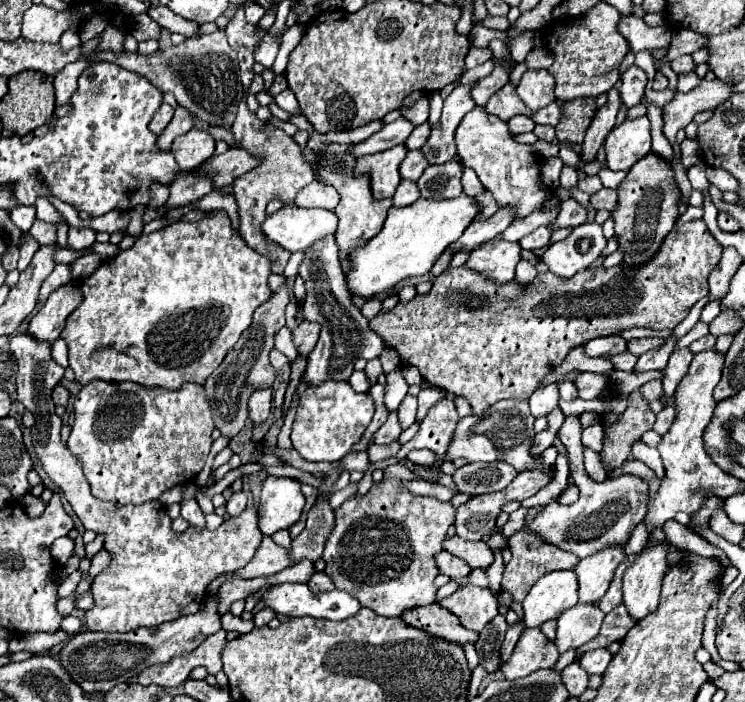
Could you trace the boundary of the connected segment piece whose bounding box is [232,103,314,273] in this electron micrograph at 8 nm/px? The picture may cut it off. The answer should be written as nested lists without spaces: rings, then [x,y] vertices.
[[[240,103],[238,107],[238,115],[232,125],[232,135],[238,149],[252,153],[252,157],[260,157],[260,165],[256,165],[256,169],[244,173],[244,177],[236,177],[236,181],[232,183],[234,197],[238,203],[238,215],[240,215],[240,233],[244,235],[244,241],[252,249],[266,255],[272,261],[272,273],[282,273],[291,252],[268,241],[263,234],[261,225],[264,221],[264,209],[272,199],[280,199],[282,205],[294,205],[296,193],[314,181],[312,165],[306,161],[302,147],[296,145],[292,137],[288,137],[282,129],[268,127],[264,121],[260,121],[254,113],[248,111],[246,103]]]

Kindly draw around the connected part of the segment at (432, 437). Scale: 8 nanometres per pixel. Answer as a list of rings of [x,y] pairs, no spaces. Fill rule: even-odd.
[[[448,399],[438,401],[428,411],[428,415],[424,417],[424,421],[420,423],[420,431],[408,443],[402,445],[396,457],[374,462],[372,467],[364,473],[363,478],[359,481],[357,494],[363,496],[372,487],[372,473],[375,469],[384,469],[388,465],[399,463],[400,459],[405,458],[406,453],[412,451],[412,449],[430,449],[430,451],[434,451],[438,455],[444,455],[456,423],[458,423],[458,413],[456,413],[454,403],[448,401]]]

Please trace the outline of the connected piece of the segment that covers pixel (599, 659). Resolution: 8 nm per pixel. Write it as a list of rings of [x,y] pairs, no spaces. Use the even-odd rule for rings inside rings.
[[[608,649],[588,651],[588,653],[584,653],[584,655],[582,655],[582,659],[580,659],[580,667],[582,667],[588,675],[592,675],[592,673],[602,675],[602,673],[606,671],[606,667],[608,667],[608,663],[610,663],[610,659],[612,659],[612,655],[610,655],[610,651],[608,651]]]

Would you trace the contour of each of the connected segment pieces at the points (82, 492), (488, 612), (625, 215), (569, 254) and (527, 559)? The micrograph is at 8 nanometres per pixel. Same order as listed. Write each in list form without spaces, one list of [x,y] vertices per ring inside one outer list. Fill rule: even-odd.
[[[28,331],[12,335],[10,349],[18,359],[18,401],[36,415],[32,439],[44,471],[64,491],[82,525],[96,533],[104,533],[104,547],[114,555],[110,567],[92,581],[96,607],[86,611],[86,627],[90,631],[128,633],[134,627],[154,627],[160,625],[160,621],[172,621],[198,611],[206,599],[206,585],[214,577],[236,571],[254,557],[262,541],[254,507],[248,507],[238,517],[224,519],[216,531],[204,529],[198,533],[196,529],[186,529],[184,533],[172,533],[166,507],[158,501],[118,507],[96,499],[90,493],[80,461],[60,441],[62,419],[56,415],[52,389],[64,377],[64,367],[52,359],[48,341],[36,341]]]
[[[472,585],[458,589],[454,595],[442,599],[440,605],[458,615],[462,625],[474,631],[484,629],[484,625],[488,625],[488,621],[498,613],[496,597],[488,589]]]
[[[648,153],[632,165],[626,179],[618,185],[616,191],[618,207],[616,211],[612,211],[612,217],[616,221],[616,237],[620,241],[620,247],[626,251],[624,263],[642,265],[658,251],[662,239],[674,229],[678,217],[682,191],[674,179],[672,163],[656,153]]]
[[[584,223],[580,227],[576,227],[566,239],[552,243],[544,253],[542,253],[542,261],[548,265],[548,271],[560,275],[560,277],[572,277],[582,269],[588,269],[604,251],[606,247],[606,237],[602,235],[602,225],[598,223]]]
[[[518,531],[512,539],[510,539],[510,551],[512,551],[512,561],[506,565],[504,569],[504,577],[502,577],[502,591],[512,593],[516,603],[522,603],[524,597],[528,595],[528,591],[532,589],[532,585],[546,573],[550,571],[562,571],[562,569],[574,569],[578,563],[578,557],[574,557],[572,553],[566,553],[546,541],[540,541],[540,537],[536,537],[534,533],[528,531]]]

